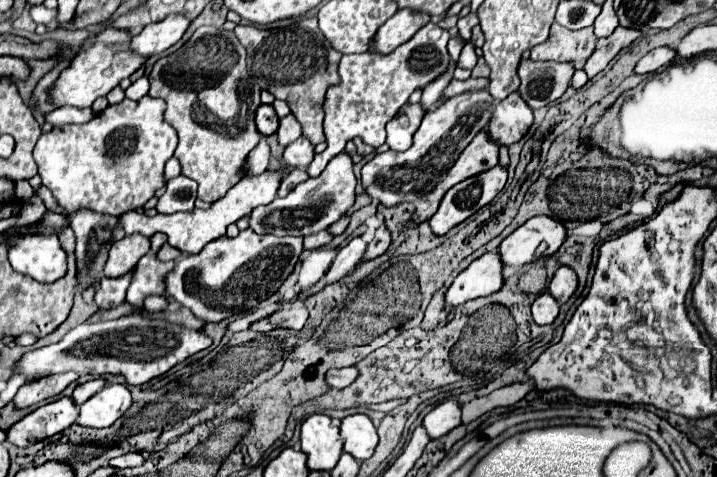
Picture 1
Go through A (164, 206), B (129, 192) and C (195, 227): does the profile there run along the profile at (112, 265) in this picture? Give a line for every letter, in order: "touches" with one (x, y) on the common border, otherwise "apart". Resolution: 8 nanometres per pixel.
A: apart
B: apart
C: touches (139, 234)

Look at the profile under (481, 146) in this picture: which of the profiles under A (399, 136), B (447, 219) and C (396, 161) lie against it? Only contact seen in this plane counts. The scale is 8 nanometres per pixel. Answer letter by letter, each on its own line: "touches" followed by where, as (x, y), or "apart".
A: apart
B: touches (457, 183)
C: touches (456, 160)

